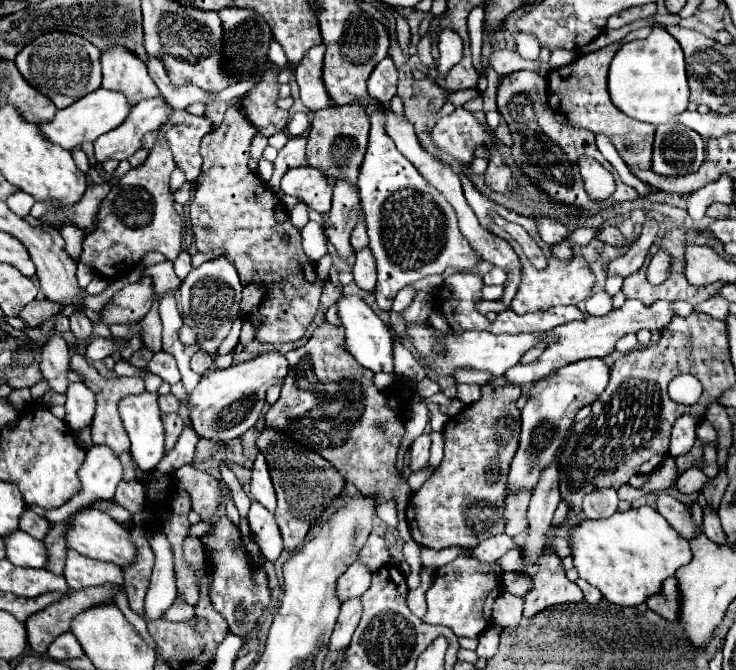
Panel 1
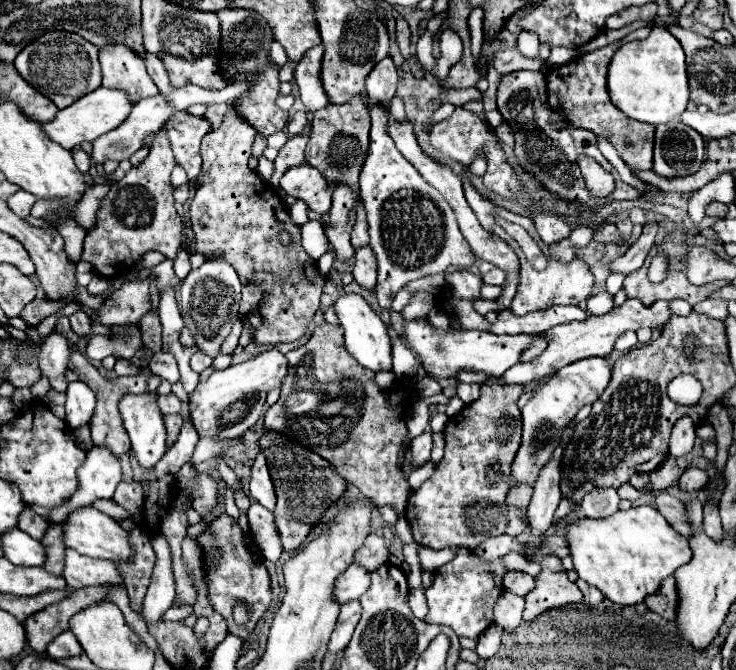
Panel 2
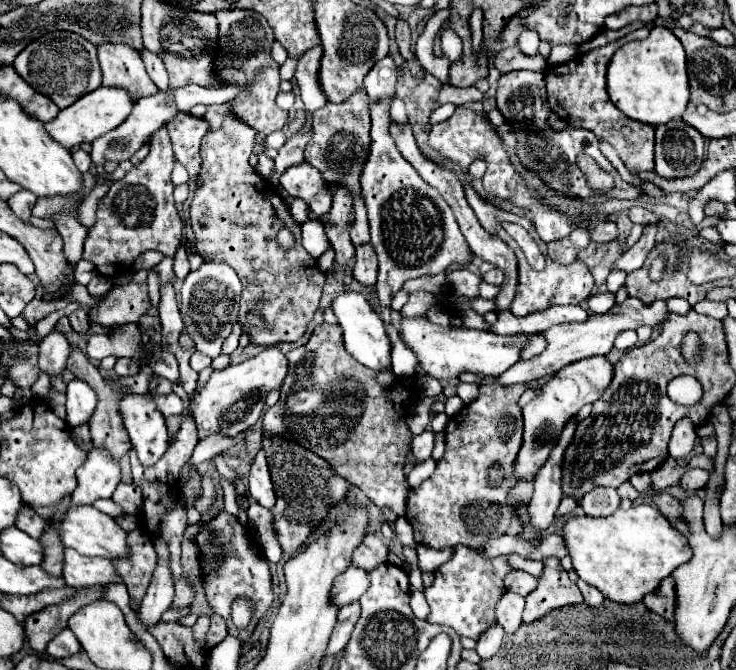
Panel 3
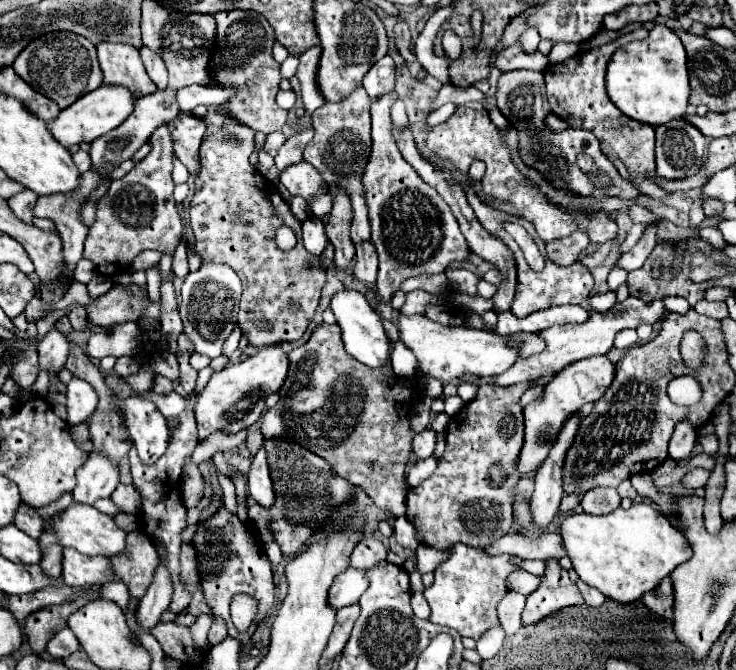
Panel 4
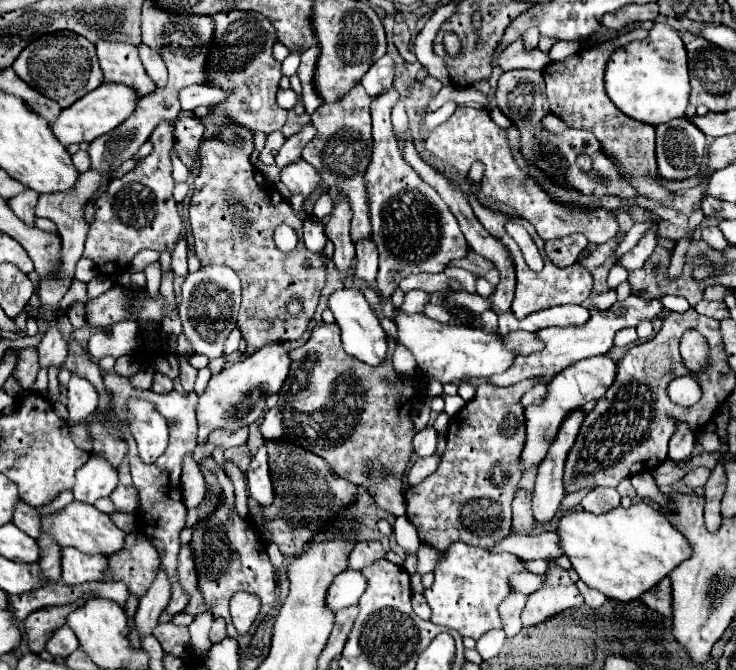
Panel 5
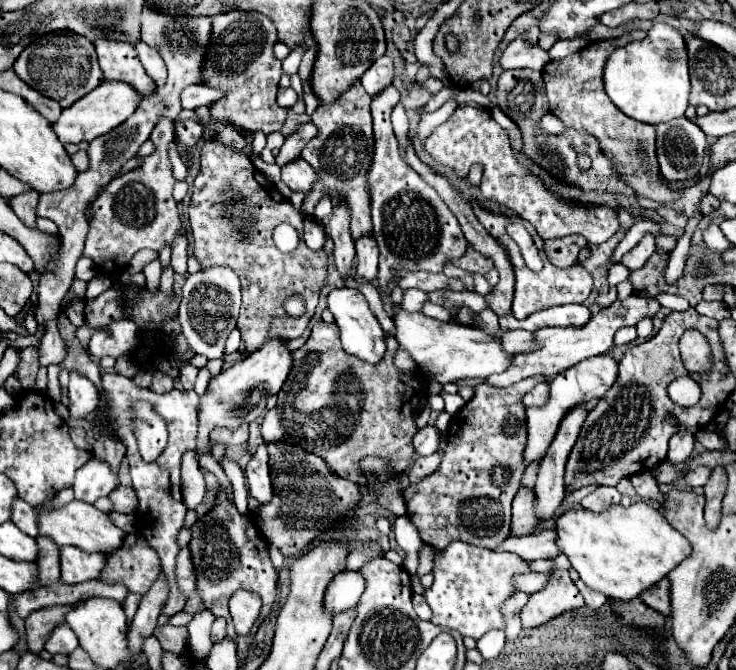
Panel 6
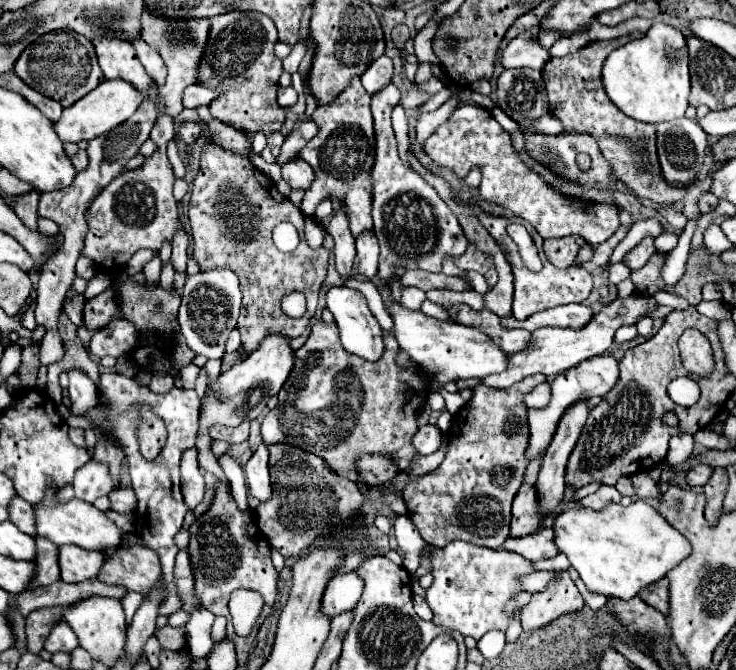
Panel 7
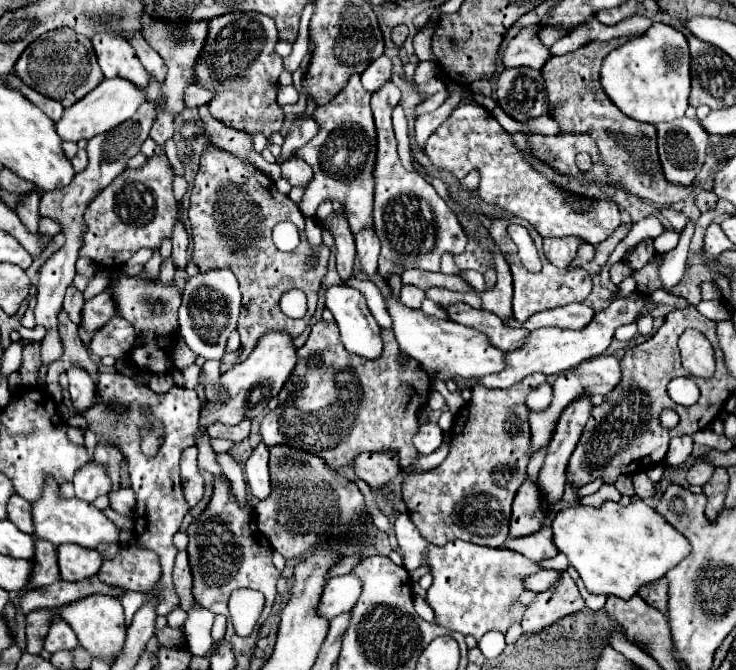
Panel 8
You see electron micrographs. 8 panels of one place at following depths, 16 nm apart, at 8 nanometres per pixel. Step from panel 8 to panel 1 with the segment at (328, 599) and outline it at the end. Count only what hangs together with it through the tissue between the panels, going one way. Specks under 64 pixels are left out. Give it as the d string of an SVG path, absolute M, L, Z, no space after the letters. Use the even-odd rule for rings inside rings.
M356 562L352 564L352 568L348 568L348 572L344 572L344 576L340 576L340 584L338 584L338 592L340 592L340 600L348 600L352 596L362 596L368 588L370 588L370 570L366 564Z

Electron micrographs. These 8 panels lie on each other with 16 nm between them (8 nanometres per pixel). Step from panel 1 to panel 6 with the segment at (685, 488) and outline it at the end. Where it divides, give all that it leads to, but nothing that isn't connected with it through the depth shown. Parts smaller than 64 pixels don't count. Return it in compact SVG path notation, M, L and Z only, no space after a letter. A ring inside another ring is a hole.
M698 466L698 468L690 470L690 472L684 476L684 480L686 480L686 484L688 484L690 488L696 488L696 486L704 486L704 484L708 482L710 474L712 474L710 468L706 468L706 466Z

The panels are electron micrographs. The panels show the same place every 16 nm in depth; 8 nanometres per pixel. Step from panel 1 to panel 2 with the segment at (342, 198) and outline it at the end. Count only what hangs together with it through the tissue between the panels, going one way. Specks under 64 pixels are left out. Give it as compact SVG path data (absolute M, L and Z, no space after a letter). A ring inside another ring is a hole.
M348 184L334 186L332 208L328 212L328 222L324 224L324 230L342 262L354 256L354 248L350 244L350 232L352 224L356 224L356 204L358 204L356 190L348 188Z

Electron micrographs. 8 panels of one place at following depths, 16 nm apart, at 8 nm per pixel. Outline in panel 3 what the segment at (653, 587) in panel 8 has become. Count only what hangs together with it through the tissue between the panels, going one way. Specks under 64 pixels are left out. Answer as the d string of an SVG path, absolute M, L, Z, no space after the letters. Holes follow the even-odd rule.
M668 576L662 580L660 588L644 598L644 604L648 610L664 616L666 620L674 620L674 606L676 606L676 588L674 578Z

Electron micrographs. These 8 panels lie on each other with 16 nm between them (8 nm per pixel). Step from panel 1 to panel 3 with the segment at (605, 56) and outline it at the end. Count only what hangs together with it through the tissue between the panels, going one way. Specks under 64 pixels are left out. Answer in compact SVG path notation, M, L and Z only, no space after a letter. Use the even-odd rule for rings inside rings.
M641 27L625 35L614 44L580 54L566 64L550 66L546 70L546 88L548 88L548 102L552 106L552 112L556 112L558 116L568 116L566 120L574 128L586 128L586 130L594 132L598 138L608 140L616 148L618 156L624 160L624 164L628 166L628 170L634 176L638 176L638 172L642 172L642 170L654 170L652 168L654 126L628 118L612 104L608 98L608 92L606 92L606 68L608 68L612 54L620 46L634 40L643 40L648 37L649 33L648 28Z

